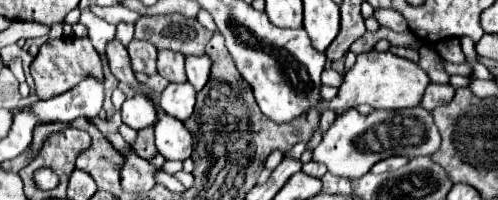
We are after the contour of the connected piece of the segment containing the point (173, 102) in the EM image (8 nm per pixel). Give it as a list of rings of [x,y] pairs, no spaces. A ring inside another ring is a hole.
[[[188,82],[168,84],[166,90],[160,94],[160,106],[164,108],[164,112],[182,122],[190,118],[194,110],[194,100],[196,100],[196,92],[194,88],[190,88]]]

